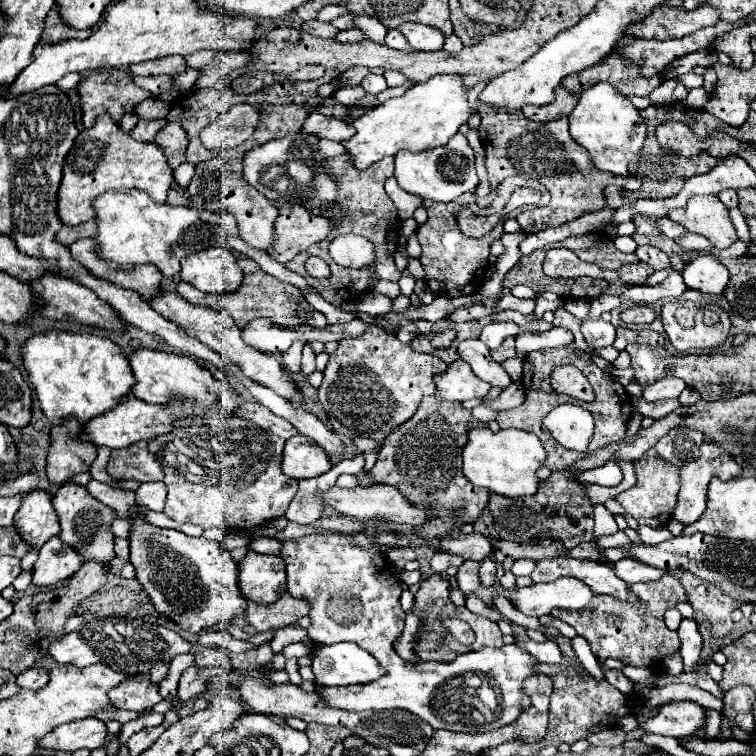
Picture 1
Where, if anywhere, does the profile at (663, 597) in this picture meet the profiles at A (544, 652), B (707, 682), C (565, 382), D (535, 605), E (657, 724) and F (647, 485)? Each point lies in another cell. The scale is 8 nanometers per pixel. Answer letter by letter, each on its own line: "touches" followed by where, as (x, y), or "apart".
A: apart
B: apart
C: apart
D: touches (573, 610)
E: apart
F: apart

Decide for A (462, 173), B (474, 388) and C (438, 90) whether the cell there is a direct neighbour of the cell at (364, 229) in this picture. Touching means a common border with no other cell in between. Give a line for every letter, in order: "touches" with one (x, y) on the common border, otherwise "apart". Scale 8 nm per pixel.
A: touches (394, 165)
B: apart
C: touches (370, 164)

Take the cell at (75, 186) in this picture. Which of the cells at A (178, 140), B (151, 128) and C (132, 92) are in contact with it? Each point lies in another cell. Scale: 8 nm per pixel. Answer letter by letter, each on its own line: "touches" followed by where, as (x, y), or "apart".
A: touches (164, 153)
B: touches (139, 140)
C: touches (103, 114)

